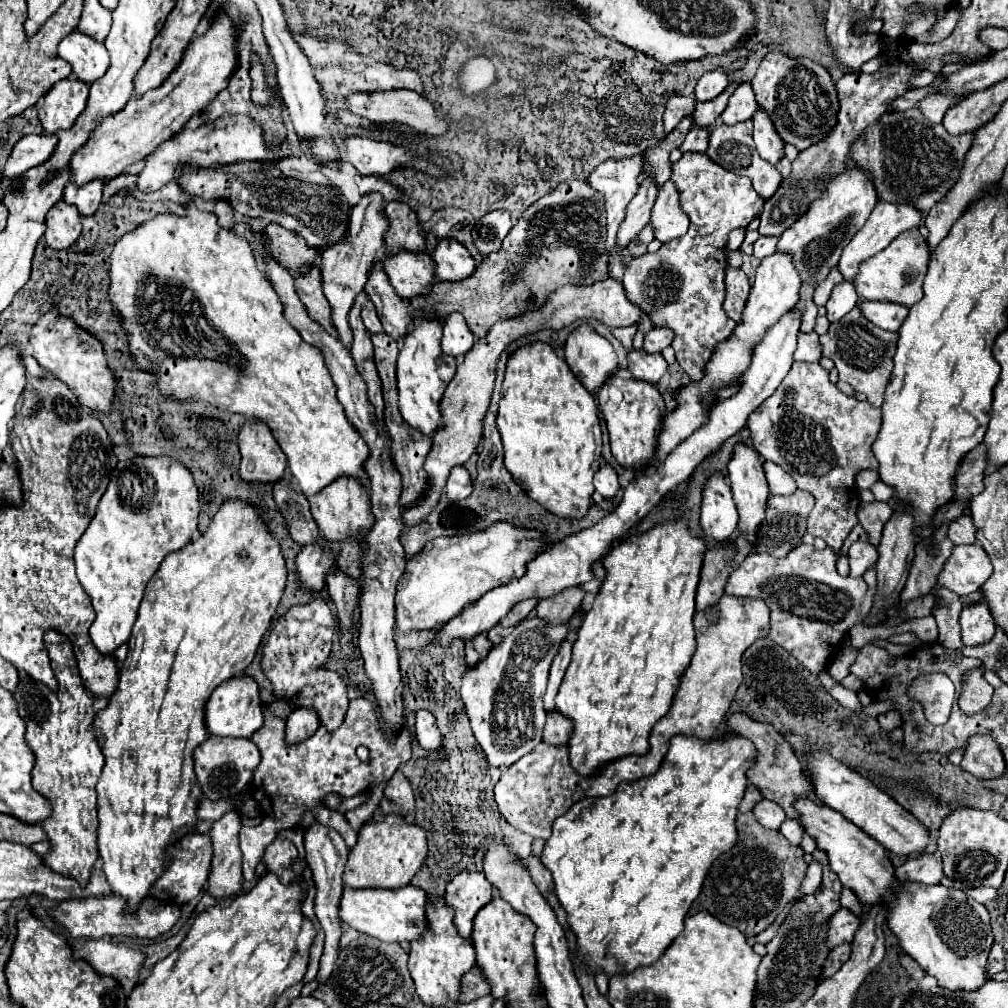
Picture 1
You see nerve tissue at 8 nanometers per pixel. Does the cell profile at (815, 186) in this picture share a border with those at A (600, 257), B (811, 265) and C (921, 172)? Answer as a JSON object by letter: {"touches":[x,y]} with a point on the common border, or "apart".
{"A":"apart","B":{"touches":[814,200]},"C":{"touches":[853,144]}}

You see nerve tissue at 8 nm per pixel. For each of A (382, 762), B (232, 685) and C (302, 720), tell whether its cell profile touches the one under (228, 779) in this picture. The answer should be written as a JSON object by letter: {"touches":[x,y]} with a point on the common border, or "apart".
{"A":{"touches":[258,761]},"B":{"touches":[229,736]},"C":"apart"}

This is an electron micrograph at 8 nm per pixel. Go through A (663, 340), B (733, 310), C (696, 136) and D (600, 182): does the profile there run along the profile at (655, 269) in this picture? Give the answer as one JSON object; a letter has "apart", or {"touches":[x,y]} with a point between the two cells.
{"A":{"touches":[670,329]},"B":{"touches":[724,299]},"C":{"touches":[695,151]},"D":{"touches":[626,268]}}

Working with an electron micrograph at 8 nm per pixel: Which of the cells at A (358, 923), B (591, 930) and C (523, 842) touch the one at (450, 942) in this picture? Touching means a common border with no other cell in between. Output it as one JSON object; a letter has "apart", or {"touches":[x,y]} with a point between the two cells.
{"A":{"touches":[427,921]},"B":"apart","C":"apart"}

